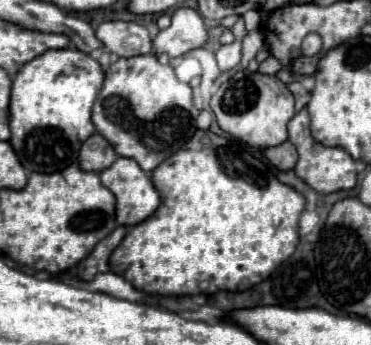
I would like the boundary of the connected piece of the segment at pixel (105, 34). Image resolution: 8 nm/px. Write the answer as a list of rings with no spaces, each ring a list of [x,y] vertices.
[[[102,22],[96,28],[96,38],[104,44],[108,52],[118,56],[138,56],[152,52],[152,40],[148,30],[138,22]]]

